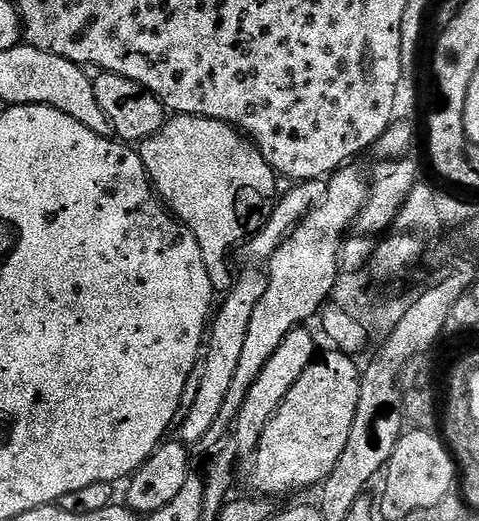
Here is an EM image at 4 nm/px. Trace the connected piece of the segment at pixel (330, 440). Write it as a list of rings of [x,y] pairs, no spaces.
[[[327,350],[327,355],[319,354],[314,362],[300,373],[300,381],[288,389],[288,397],[276,409],[272,421],[268,421],[268,429],[258,442],[258,448],[254,450],[250,467],[250,483],[259,496],[279,497],[289,491],[302,491],[305,487],[317,488],[322,481],[329,477],[335,468],[344,447],[348,444],[352,423],[356,418],[357,402],[360,399],[361,374],[360,367],[354,363],[351,356],[343,351]]]

